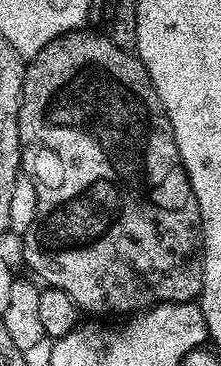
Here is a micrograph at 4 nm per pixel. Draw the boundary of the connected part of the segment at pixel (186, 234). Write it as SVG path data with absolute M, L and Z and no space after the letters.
M103 32L84 33L63 33L60 37L55 37L42 51L38 51L36 57L31 58L24 67L24 82L20 88L20 110L16 118L18 119L18 135L20 136L20 163L23 172L27 173L29 179L34 183L36 192L36 218L30 223L30 227L22 234L24 241L24 261L41 277L45 286L53 289L61 289L70 297L76 306L86 314L88 313L124 313L123 315L135 315L143 310L152 308L153 305L161 305L167 301L196 301L200 296L204 286L204 262L202 260L202 230L200 228L200 208L196 202L196 196L192 190L192 184L188 178L188 173L184 170L184 162L180 160L180 152L176 146L176 140L172 134L172 128L168 122L168 116L164 113L164 105L158 99L156 89L152 85L152 80L148 78L146 67L141 63L139 56L135 52L114 47L114 43Z

